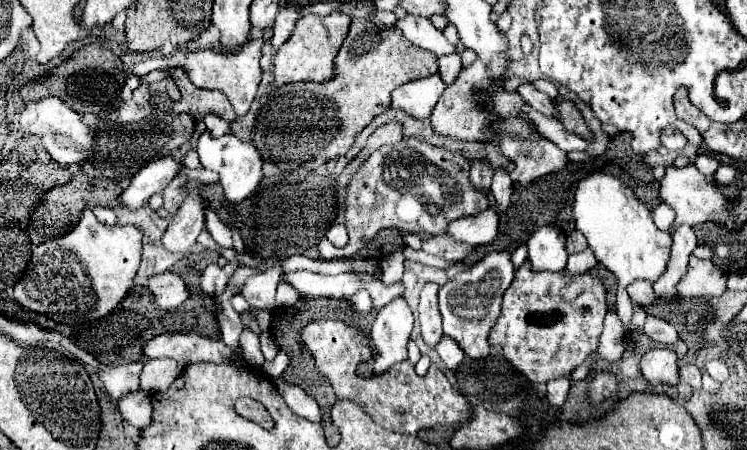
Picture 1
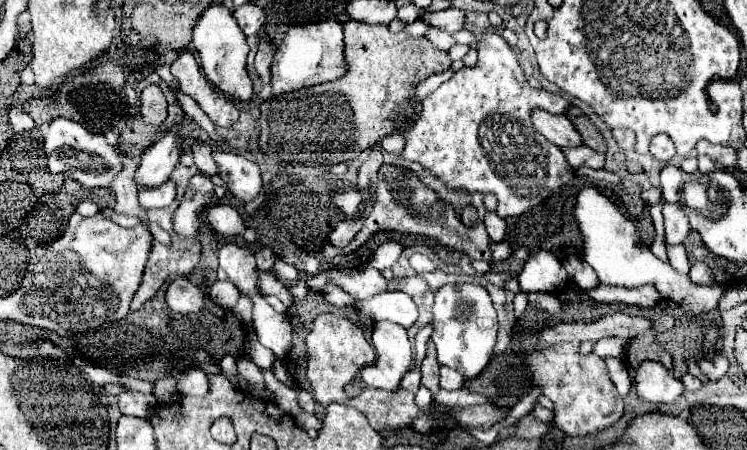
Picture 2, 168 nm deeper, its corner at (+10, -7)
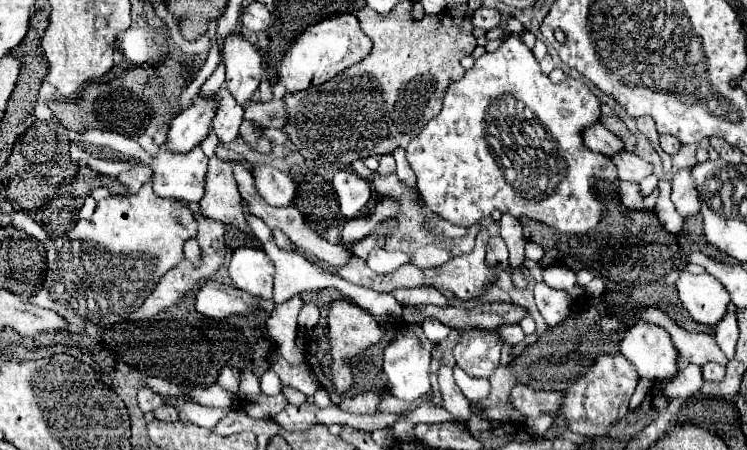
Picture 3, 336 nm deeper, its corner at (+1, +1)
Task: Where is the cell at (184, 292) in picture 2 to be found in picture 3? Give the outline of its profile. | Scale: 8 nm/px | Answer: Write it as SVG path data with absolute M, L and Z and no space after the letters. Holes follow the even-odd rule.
M207 281L197 293L197 305L199 313L219 319L219 315L249 314L255 309L257 301L253 299L253 295L233 285Z

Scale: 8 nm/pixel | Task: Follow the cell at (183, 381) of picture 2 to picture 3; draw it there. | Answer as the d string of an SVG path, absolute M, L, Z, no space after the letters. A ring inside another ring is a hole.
M221 367L219 369L219 375L217 375L217 385L231 391L231 393L237 393L237 387L239 387L239 371L231 369L231 367Z

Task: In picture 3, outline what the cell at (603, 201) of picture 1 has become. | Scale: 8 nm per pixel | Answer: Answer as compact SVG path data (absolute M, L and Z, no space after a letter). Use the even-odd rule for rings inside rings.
M679 269L679 279L675 285L683 307L697 323L715 327L723 319L731 299L719 279L713 279L709 273L693 275L685 269Z

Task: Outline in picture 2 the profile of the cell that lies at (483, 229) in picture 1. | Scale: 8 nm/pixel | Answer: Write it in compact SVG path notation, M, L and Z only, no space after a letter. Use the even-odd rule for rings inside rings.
M500 241L500 243L492 243L492 255L496 261L504 261L512 255L512 247L508 247L506 241Z

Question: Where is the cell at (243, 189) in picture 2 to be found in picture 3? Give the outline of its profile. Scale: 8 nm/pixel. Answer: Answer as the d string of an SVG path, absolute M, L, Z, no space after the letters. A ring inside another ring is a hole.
M251 165L251 167L253 167L255 187L269 205L275 205L275 207L291 205L295 195L295 185L289 175L281 173L271 165Z

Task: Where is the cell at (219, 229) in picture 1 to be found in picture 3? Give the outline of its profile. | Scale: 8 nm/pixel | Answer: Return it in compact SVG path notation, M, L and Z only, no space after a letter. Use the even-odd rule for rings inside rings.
M239 247L229 261L229 277L233 283L261 299L273 299L273 273L275 267L263 249Z

